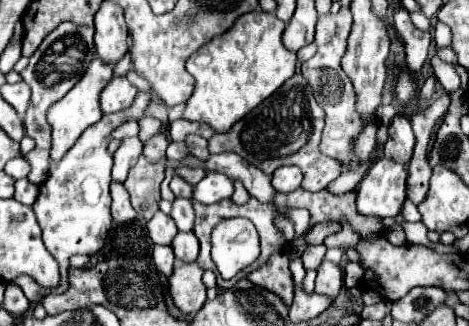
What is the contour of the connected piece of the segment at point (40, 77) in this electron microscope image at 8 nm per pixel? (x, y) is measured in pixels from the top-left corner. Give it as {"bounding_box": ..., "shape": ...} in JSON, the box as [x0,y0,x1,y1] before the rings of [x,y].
{"bounding_box":[20,21,94,185],"shape":[[[64,21],[44,37],[40,47],[30,57],[28,67],[20,73],[32,91],[30,107],[26,111],[26,133],[36,141],[36,147],[28,155],[24,155],[24,159],[30,163],[28,181],[34,185],[40,185],[48,175],[48,161],[50,161],[50,149],[52,149],[52,127],[46,119],[46,111],[80,81],[92,57],[94,57],[94,27],[80,27],[70,21]]]}

